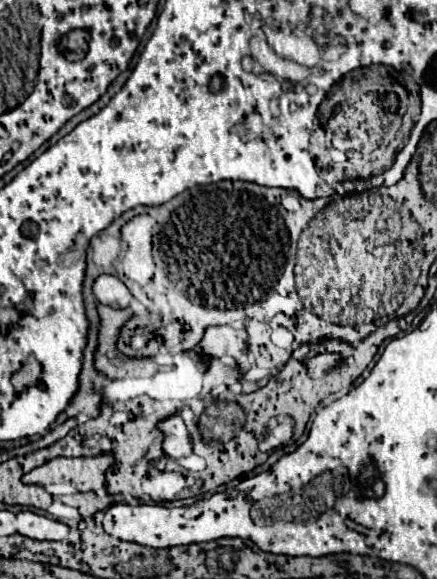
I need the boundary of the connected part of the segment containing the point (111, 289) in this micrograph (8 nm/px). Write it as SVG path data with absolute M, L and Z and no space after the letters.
M101 275L95 285L93 285L95 297L99 303L109 305L113 309L125 309L131 305L133 295L131 291L125 287L125 283L121 283L117 277L113 275Z

